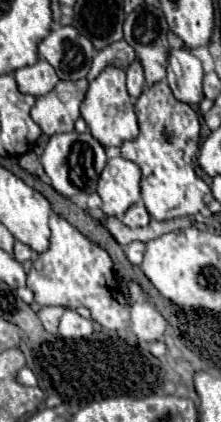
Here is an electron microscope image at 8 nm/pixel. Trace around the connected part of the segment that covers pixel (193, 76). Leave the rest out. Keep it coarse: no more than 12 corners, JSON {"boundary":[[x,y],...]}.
{"boundary":[[170,50],[168,86],[178,102],[200,104],[202,62]]}

